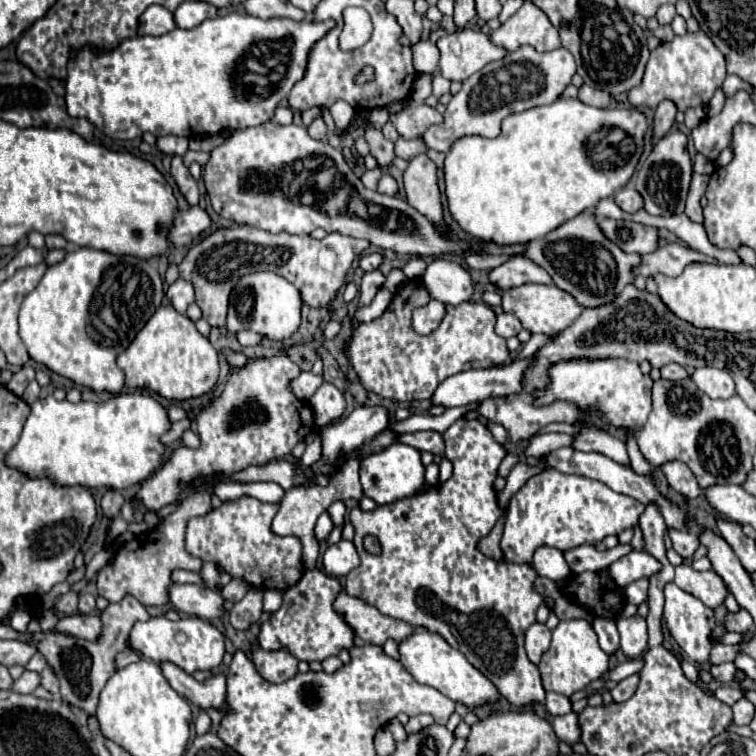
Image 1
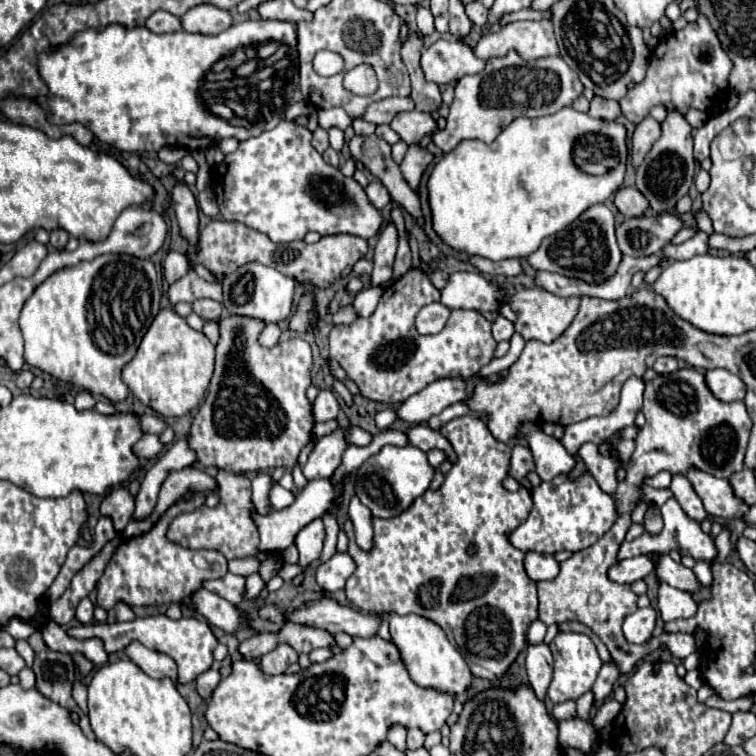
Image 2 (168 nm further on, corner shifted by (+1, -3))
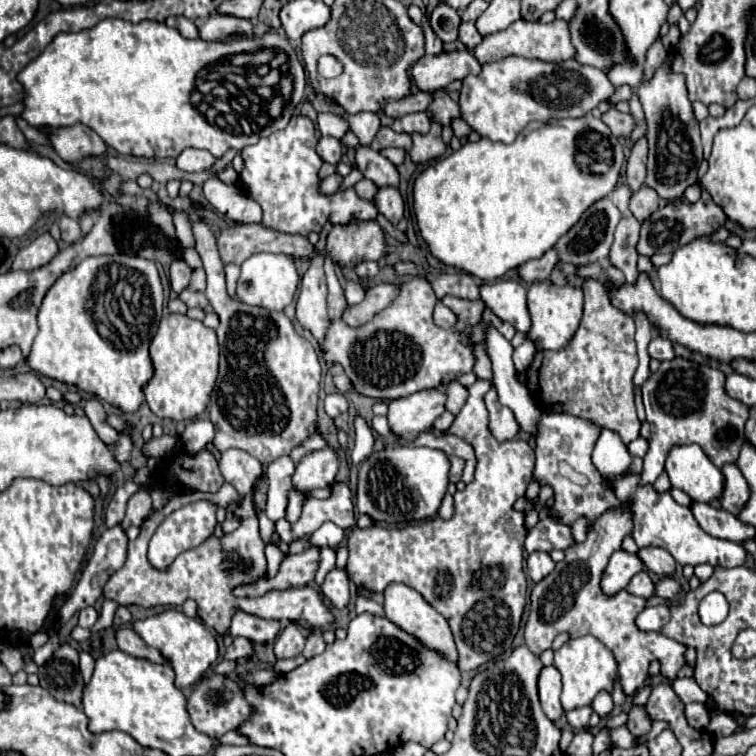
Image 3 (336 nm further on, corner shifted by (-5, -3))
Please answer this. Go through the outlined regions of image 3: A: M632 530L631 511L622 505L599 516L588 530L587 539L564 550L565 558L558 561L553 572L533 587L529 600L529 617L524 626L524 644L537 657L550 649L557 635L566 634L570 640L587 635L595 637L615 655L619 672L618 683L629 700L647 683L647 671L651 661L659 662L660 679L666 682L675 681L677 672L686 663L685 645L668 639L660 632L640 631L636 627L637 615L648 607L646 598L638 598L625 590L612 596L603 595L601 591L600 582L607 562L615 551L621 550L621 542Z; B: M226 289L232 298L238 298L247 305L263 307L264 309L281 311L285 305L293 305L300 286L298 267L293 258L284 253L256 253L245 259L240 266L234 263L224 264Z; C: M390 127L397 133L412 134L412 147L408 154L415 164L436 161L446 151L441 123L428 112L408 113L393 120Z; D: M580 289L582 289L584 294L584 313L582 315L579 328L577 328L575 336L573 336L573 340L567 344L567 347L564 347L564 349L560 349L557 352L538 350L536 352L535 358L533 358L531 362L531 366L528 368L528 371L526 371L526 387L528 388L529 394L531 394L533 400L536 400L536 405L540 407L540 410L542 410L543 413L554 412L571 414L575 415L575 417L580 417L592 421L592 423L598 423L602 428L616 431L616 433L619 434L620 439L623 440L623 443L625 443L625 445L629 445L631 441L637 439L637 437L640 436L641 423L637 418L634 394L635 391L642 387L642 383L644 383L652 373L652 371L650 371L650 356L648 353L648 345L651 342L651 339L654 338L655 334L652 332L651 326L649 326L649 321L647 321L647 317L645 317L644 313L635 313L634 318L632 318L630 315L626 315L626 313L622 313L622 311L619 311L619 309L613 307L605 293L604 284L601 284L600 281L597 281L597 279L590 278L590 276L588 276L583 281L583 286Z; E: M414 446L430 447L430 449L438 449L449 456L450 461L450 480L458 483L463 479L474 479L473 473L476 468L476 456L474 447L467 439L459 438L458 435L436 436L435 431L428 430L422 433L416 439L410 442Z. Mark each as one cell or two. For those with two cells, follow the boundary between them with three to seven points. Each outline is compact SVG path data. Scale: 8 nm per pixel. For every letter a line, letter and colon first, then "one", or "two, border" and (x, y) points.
A: one
B: two, border (240, 266), (235, 286), (236, 297)
C: two, border (428, 114), (430, 119), (428, 131), (424, 134), (419, 132), (412, 134)
D: two, border (634, 318), (633, 340), (637, 368), (633, 373), (632, 381), (635, 390)
E: two, border (449, 456), (456, 455), (465, 461), (462, 473)

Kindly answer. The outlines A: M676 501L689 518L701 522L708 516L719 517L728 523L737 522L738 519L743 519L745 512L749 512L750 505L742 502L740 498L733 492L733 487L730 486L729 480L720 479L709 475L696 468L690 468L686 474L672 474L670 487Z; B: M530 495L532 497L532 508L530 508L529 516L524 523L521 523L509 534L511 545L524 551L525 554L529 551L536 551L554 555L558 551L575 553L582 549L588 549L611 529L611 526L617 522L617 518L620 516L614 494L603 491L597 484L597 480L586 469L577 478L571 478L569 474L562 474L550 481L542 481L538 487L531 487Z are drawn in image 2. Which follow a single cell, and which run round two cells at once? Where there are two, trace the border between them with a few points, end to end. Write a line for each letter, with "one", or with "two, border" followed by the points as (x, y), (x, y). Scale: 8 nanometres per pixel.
A: two, border (685, 474), (684, 476), (700, 498), (704, 511), (708, 515)
B: one

